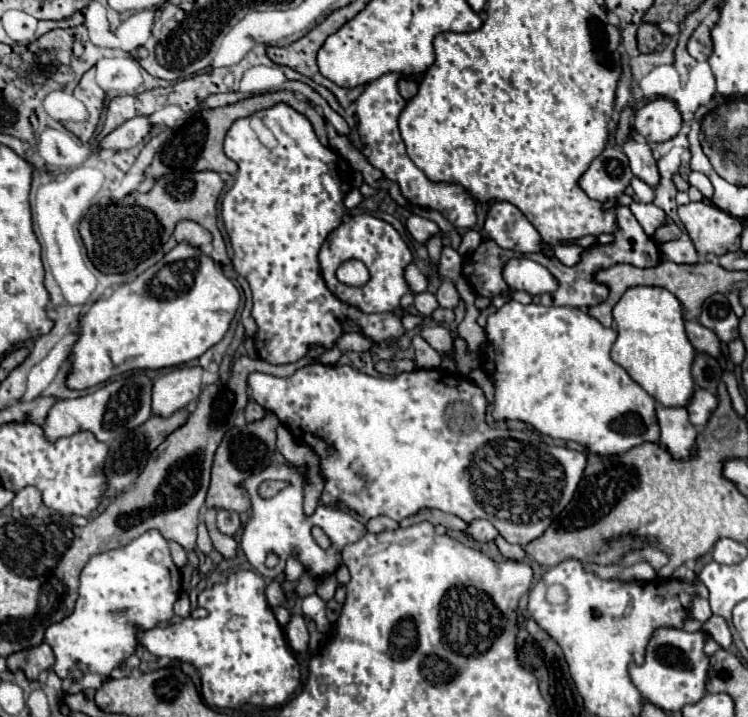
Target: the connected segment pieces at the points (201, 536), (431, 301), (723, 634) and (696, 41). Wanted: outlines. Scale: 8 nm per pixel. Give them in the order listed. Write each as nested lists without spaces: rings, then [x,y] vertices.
[[[204,523],[198,525],[198,543],[196,545],[198,545],[198,549],[202,553],[210,553],[212,551],[212,541],[208,537],[208,531],[206,531],[206,525]]]
[[[418,293],[416,297],[414,297],[414,307],[416,307],[416,311],[420,313],[420,315],[424,315],[424,317],[430,317],[432,315],[432,311],[438,307],[438,301],[436,301],[436,297],[432,295],[432,293]]]
[[[714,615],[710,621],[704,623],[704,629],[712,635],[712,639],[724,649],[728,649],[732,645],[732,635],[730,629],[726,625],[726,621],[722,621],[722,617]]]
[[[700,23],[700,27],[690,37],[688,53],[696,61],[708,61],[708,57],[712,53],[712,37],[710,37],[710,27],[706,23]]]

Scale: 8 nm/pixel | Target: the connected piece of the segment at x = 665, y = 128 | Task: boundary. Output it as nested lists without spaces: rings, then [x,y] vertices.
[[[670,99],[648,101],[634,115],[634,129],[648,143],[662,143],[678,135],[682,127],[682,117]]]

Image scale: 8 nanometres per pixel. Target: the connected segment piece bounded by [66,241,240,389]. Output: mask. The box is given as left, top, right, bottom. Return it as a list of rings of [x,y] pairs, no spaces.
[[[178,243],[170,253],[164,255],[162,261],[138,275],[132,283],[124,283],[108,299],[96,301],[82,315],[80,337],[70,355],[72,373],[68,375],[66,383],[70,389],[88,389],[132,369],[162,369],[198,359],[226,335],[238,305],[240,293],[236,285],[224,275],[212,257],[204,255],[192,243]]]

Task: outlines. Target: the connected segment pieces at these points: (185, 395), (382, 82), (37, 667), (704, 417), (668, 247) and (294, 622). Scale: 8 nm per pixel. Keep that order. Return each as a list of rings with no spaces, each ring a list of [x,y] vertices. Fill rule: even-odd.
[[[178,367],[154,383],[152,413],[170,417],[182,407],[188,407],[202,393],[202,367]]]
[[[386,73],[366,85],[362,95],[356,99],[356,119],[358,119],[358,135],[364,147],[370,149],[368,161],[384,173],[386,179],[400,185],[400,193],[404,199],[418,207],[440,211],[444,219],[448,219],[458,229],[470,229],[476,225],[476,203],[472,197],[460,187],[450,183],[432,183],[426,175],[410,161],[406,155],[404,141],[398,133],[398,113],[402,113],[406,101],[398,93],[398,81],[404,75],[400,73]]]
[[[46,643],[8,657],[8,669],[12,673],[24,671],[26,679],[30,679],[30,681],[38,679],[38,675],[42,671],[52,669],[52,665],[54,665],[54,653],[52,653],[50,645],[46,645]]]
[[[696,389],[694,397],[690,399],[690,405],[686,407],[690,413],[690,421],[696,425],[706,425],[712,411],[718,407],[718,399],[714,393],[706,389]]]
[[[680,237],[680,239],[674,239],[674,241],[668,241],[668,243],[660,245],[660,251],[662,251],[662,257],[666,261],[678,263],[678,265],[698,263],[698,253],[694,249],[694,243],[686,237]]]
[[[292,615],[288,627],[286,627],[286,641],[294,653],[304,653],[308,649],[308,629],[302,619],[302,615]]]

